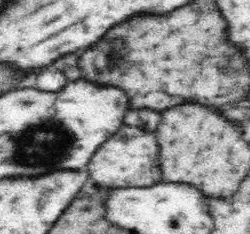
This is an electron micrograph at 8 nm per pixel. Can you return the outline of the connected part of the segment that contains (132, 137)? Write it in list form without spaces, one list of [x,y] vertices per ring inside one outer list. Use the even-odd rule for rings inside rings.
[[[122,126],[96,150],[88,162],[88,172],[92,182],[100,186],[152,186],[160,182],[160,174],[156,174],[156,136],[136,126]]]

